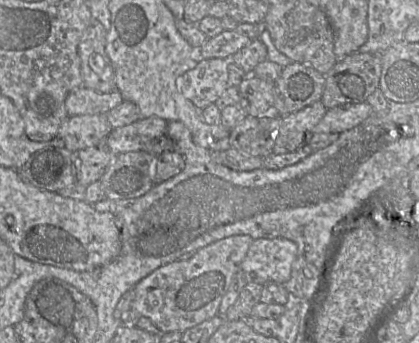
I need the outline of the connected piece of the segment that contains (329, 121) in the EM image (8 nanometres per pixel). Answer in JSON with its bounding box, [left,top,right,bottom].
[314,102,374,133]

